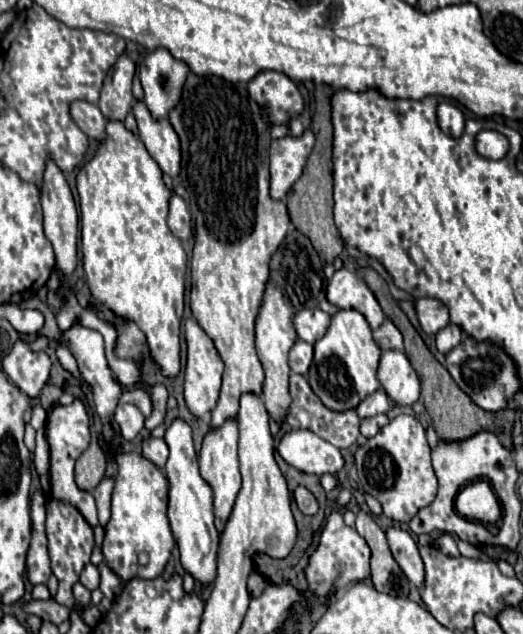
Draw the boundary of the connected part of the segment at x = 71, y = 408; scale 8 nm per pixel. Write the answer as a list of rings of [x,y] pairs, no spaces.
[[[74,398],[74,402],[68,406],[54,404],[48,410],[46,440],[50,446],[50,496],[60,502],[68,502],[68,504],[76,506],[78,512],[86,518],[86,522],[94,528],[98,524],[94,496],[86,490],[80,490],[74,482],[74,462],[90,444],[90,418],[88,418],[88,410],[80,398]]]

